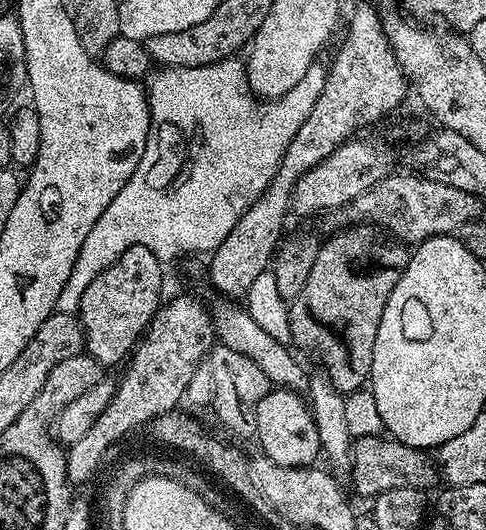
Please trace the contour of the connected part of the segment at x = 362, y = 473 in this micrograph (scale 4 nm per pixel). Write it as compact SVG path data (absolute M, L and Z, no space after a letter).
M388 435L358 437L352 442L352 481L354 491L368 499L399 487L429 491L439 481L439 466L426 450L405 445Z

